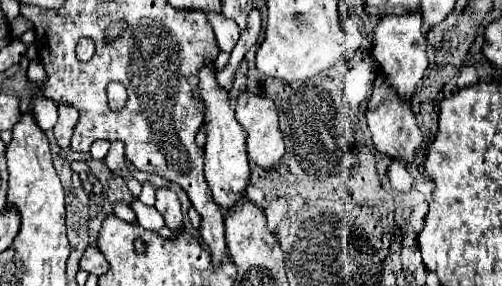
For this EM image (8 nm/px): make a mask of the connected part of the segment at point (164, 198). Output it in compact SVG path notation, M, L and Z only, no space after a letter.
M167 187L157 189L157 193L155 193L155 209L165 217L165 223L171 229L181 227L181 203L179 203L177 193L173 193Z

